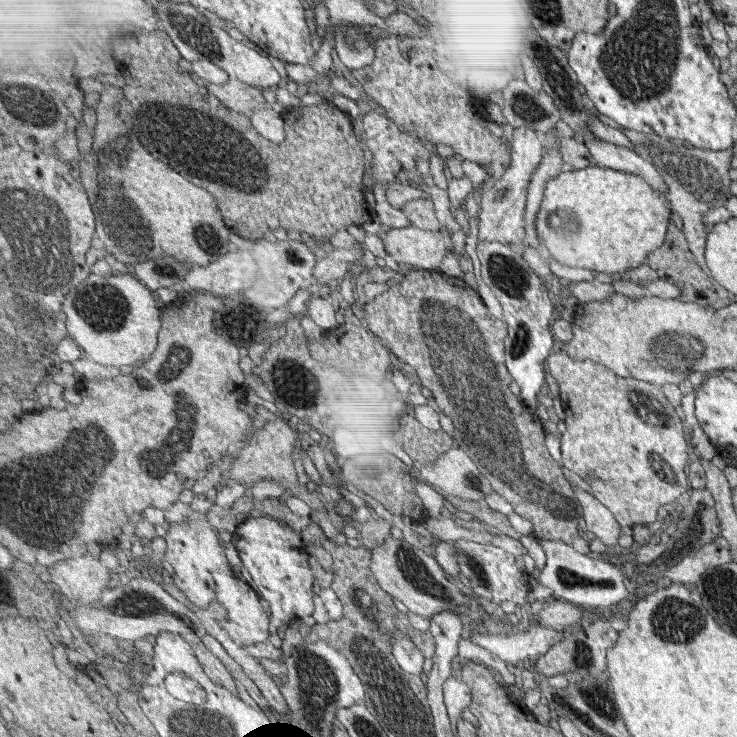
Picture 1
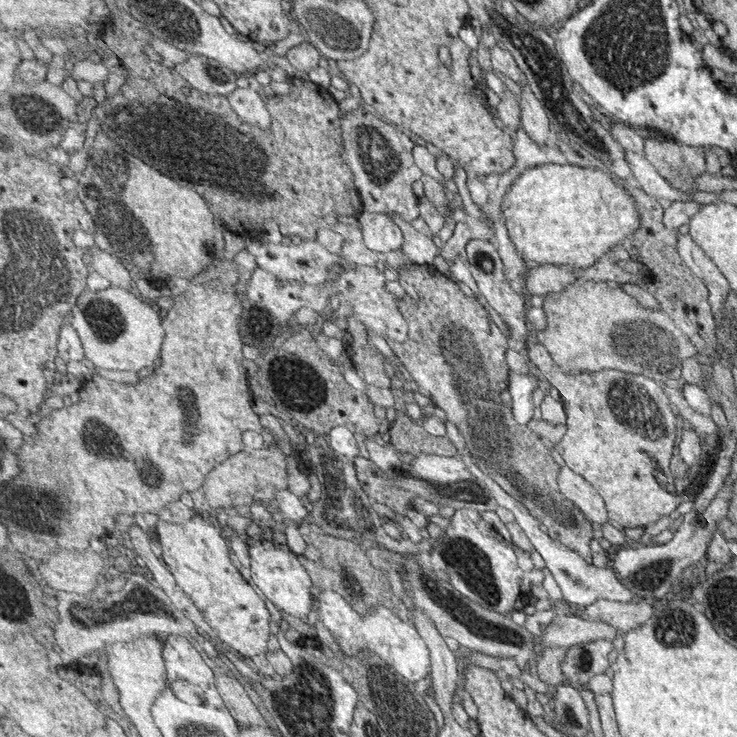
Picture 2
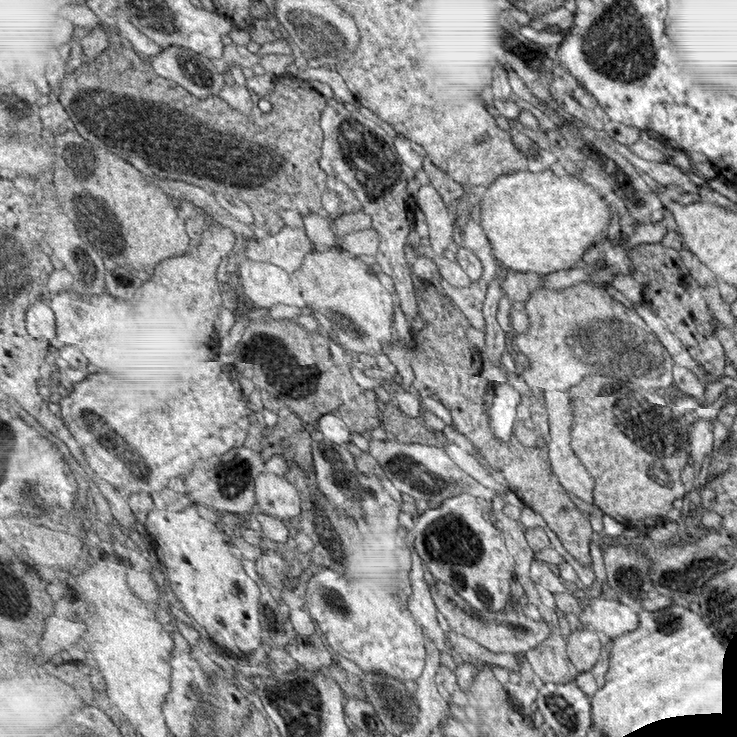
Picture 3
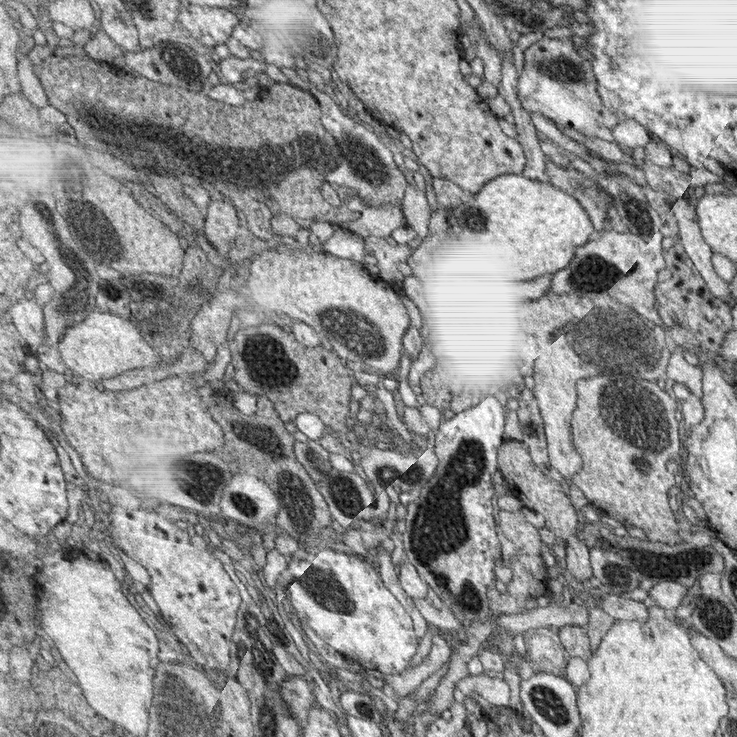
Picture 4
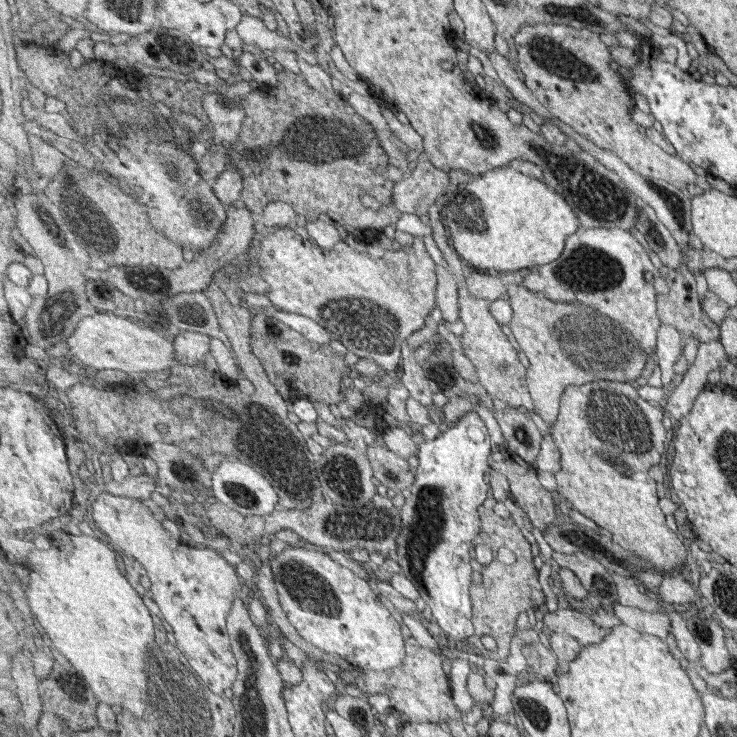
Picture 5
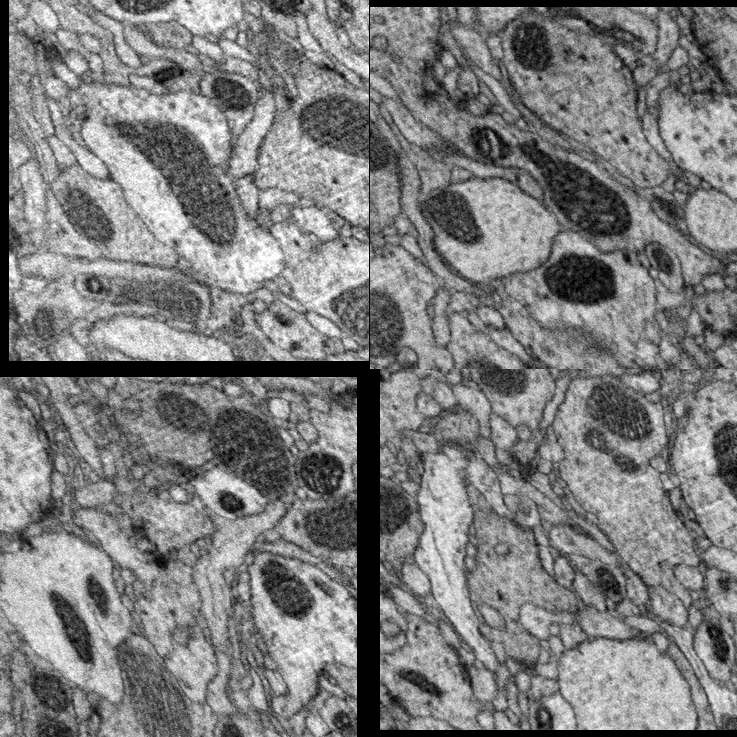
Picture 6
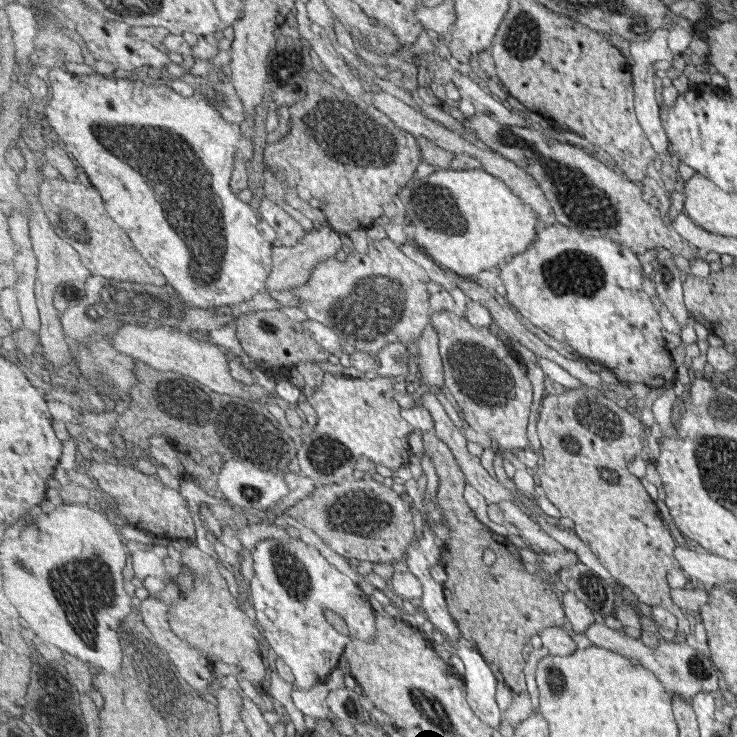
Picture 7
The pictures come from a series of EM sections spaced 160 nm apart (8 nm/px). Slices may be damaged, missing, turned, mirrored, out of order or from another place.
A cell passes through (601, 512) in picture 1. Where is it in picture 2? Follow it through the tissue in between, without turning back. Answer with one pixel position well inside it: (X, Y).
(574, 486)

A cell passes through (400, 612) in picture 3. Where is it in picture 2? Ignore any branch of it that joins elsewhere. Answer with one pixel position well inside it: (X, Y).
(403, 646)

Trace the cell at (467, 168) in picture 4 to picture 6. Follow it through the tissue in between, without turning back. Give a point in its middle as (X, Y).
(392, 27)

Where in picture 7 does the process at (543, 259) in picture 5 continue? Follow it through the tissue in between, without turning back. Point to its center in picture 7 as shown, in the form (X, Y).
(467, 221)

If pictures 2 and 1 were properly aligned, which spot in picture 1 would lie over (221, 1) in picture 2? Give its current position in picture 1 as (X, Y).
(230, 8)

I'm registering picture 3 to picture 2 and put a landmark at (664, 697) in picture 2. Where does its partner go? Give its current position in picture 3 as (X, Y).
(664, 691)

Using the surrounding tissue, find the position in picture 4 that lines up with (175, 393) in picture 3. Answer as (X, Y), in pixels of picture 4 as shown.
(160, 398)

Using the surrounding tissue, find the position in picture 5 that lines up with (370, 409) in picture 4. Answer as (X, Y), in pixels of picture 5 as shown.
(376, 403)

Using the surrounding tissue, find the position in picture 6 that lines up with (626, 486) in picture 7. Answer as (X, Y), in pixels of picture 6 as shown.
(637, 479)

